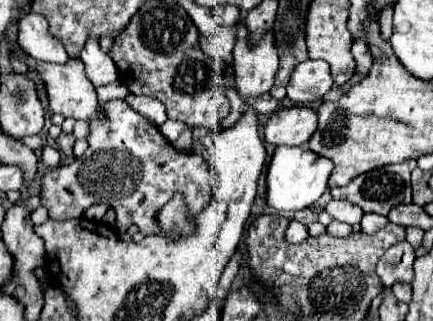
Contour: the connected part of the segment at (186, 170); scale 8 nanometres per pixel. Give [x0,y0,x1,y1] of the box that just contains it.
[40,100,210,236]

